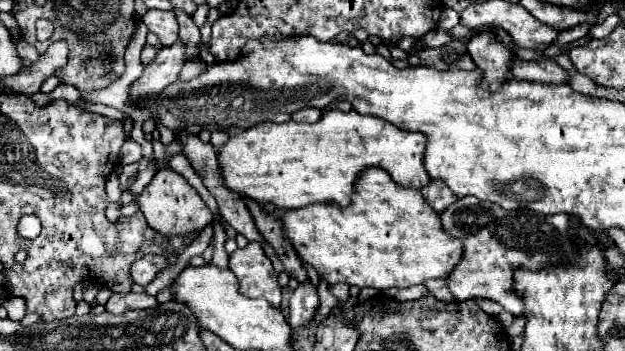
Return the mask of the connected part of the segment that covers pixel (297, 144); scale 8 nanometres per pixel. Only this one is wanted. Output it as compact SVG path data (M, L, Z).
M323 110L321 118L313 124L303 122L283 122L283 124L259 124L239 134L231 134L229 142L219 148L219 166L223 168L225 186L235 190L237 194L249 196L257 202L271 202L275 208L297 210L317 202L331 202L337 206L349 206L351 194L355 188L357 176L361 176L369 168L383 168L389 176L401 186L423 188L431 178L423 166L425 152L425 134L421 132L405 132L379 116L363 116L357 110Z

